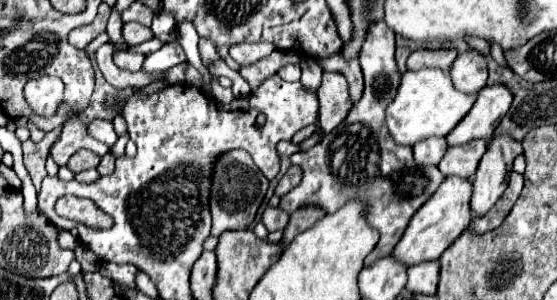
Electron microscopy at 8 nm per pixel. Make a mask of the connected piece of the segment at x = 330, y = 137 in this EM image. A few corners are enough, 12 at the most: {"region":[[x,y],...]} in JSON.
{"region":[[385,20],[367,28],[361,100],[333,132],[291,156],[291,214],[331,214],[353,196],[393,252],[445,176],[389,136],[401,72]]}

